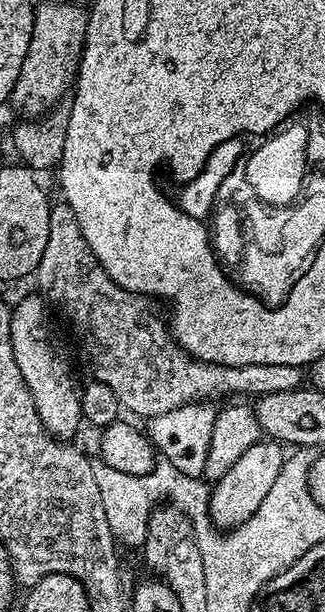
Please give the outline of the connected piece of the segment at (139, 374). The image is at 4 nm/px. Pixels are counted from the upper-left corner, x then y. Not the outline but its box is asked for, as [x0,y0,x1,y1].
[33,204,304,419]

